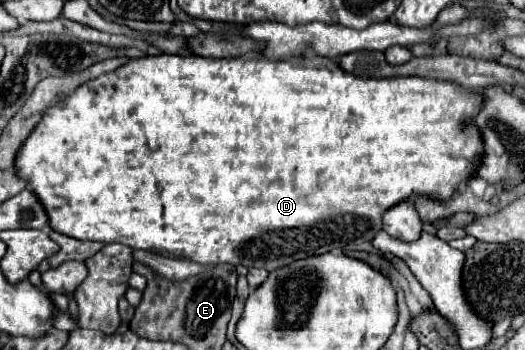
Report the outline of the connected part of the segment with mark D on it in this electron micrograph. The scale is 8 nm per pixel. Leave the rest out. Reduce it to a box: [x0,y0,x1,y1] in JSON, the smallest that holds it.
[16,53,482,269]

